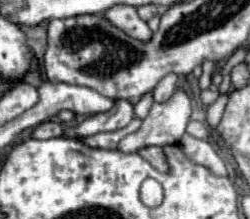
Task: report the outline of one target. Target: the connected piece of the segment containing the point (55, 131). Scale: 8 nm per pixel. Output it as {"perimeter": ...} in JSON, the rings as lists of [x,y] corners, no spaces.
{"perimeter":[[[43,121],[31,133],[33,139],[51,139],[51,137],[61,137],[61,135],[63,135],[63,125],[59,121]]]}

